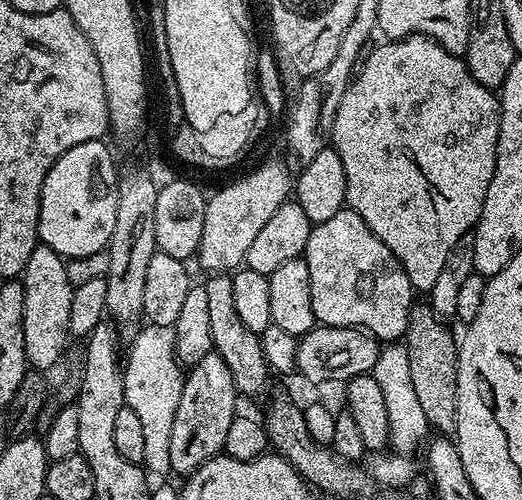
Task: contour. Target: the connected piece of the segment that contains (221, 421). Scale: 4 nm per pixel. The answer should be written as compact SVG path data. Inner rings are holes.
M214 352L202 356L198 364L194 364L184 374L184 387L178 400L178 408L174 412L174 424L170 428L170 470L174 475L187 476L193 474L206 460L221 453L226 444L226 431L238 417L236 410L238 395L236 385L230 376L230 368L226 368L226 360Z

